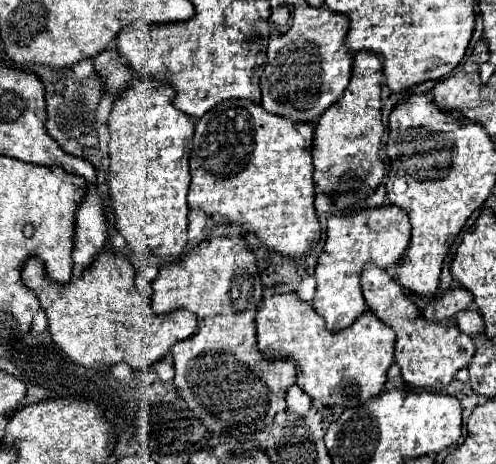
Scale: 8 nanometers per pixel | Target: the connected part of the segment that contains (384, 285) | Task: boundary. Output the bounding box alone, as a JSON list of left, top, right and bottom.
[361,265,475,391]

